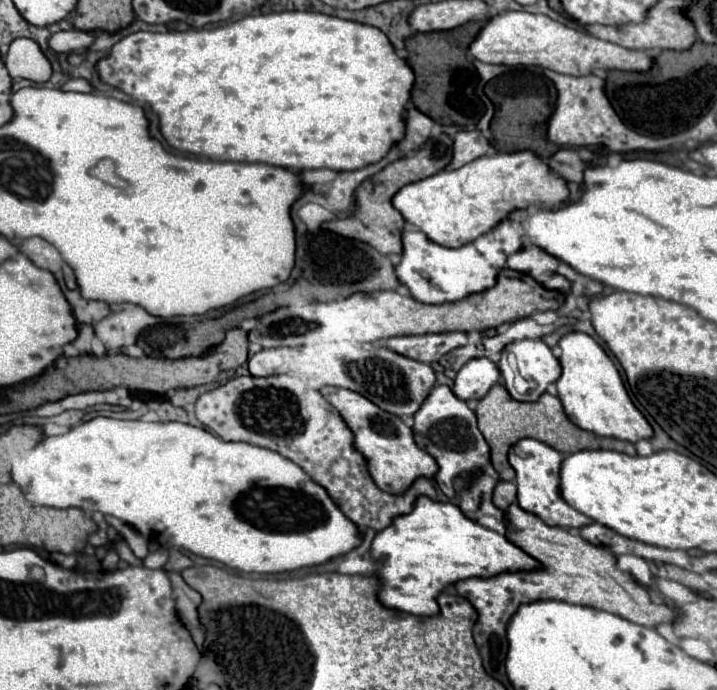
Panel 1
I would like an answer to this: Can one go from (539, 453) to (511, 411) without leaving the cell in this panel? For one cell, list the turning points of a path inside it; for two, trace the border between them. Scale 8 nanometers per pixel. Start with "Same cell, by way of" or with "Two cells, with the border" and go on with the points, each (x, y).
Two cells, with the border (515, 481), (515, 472), (509, 465), (507, 455), (510, 448), (518, 440), (533, 438), (534, 440), (545, 442), (554, 450), (560, 452)

